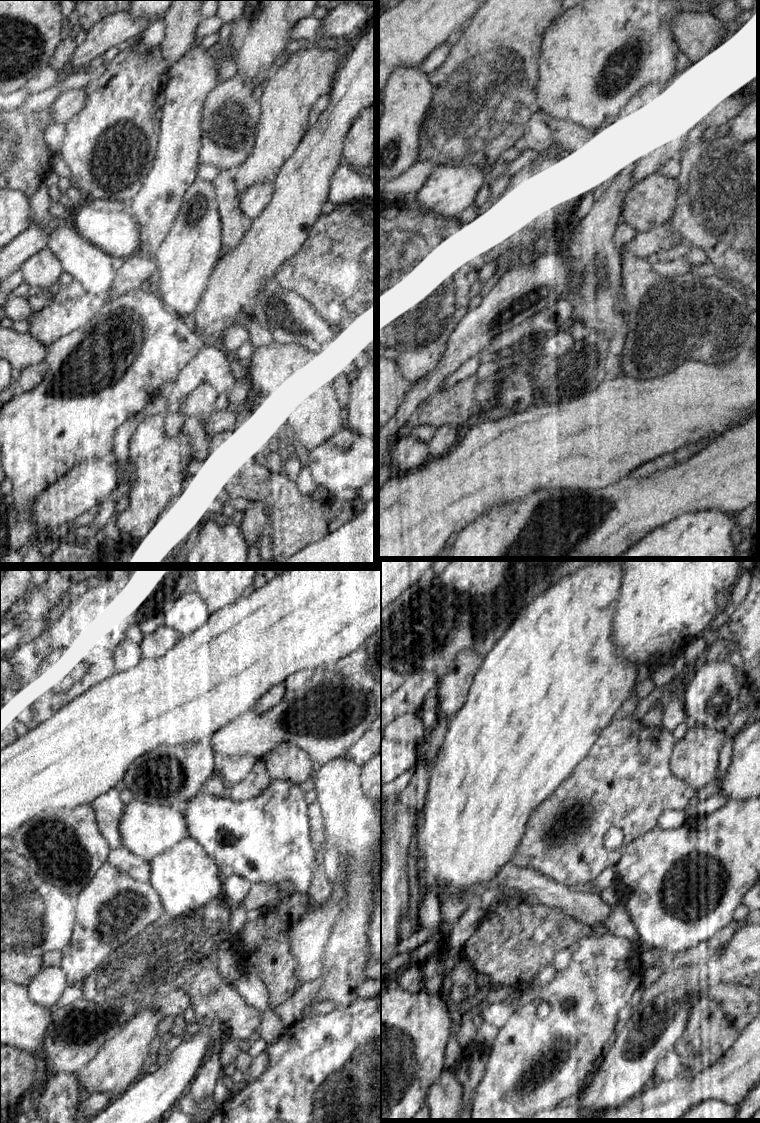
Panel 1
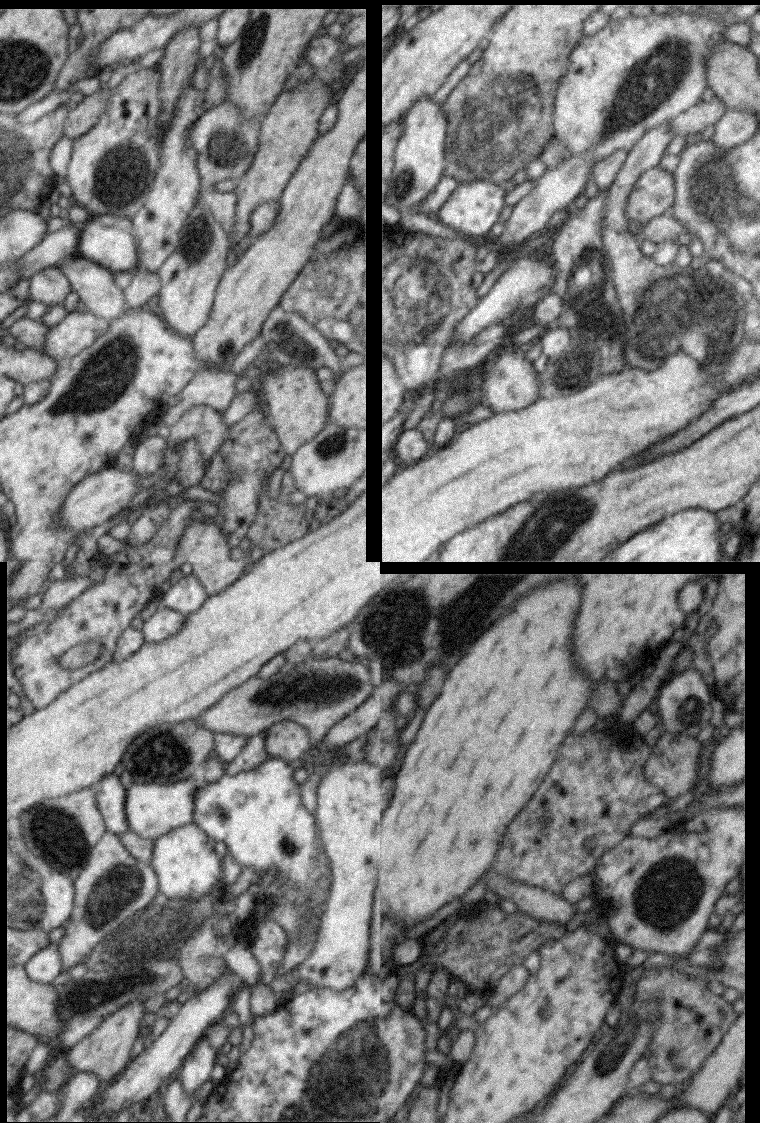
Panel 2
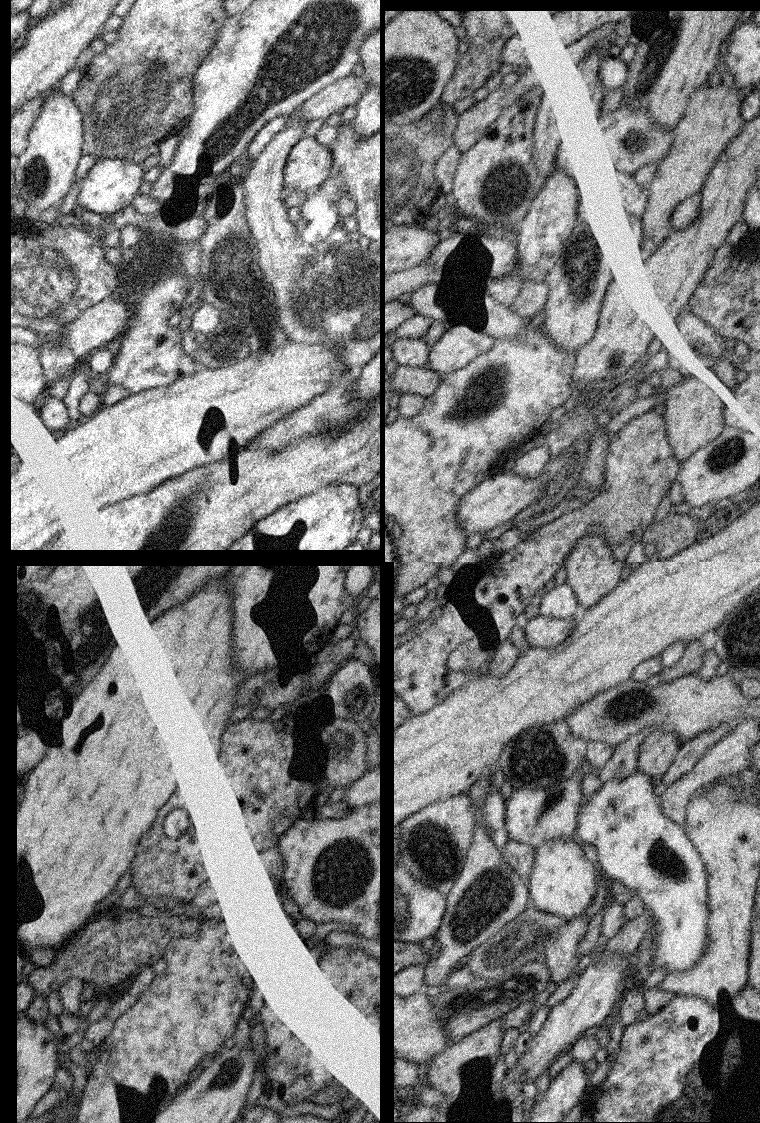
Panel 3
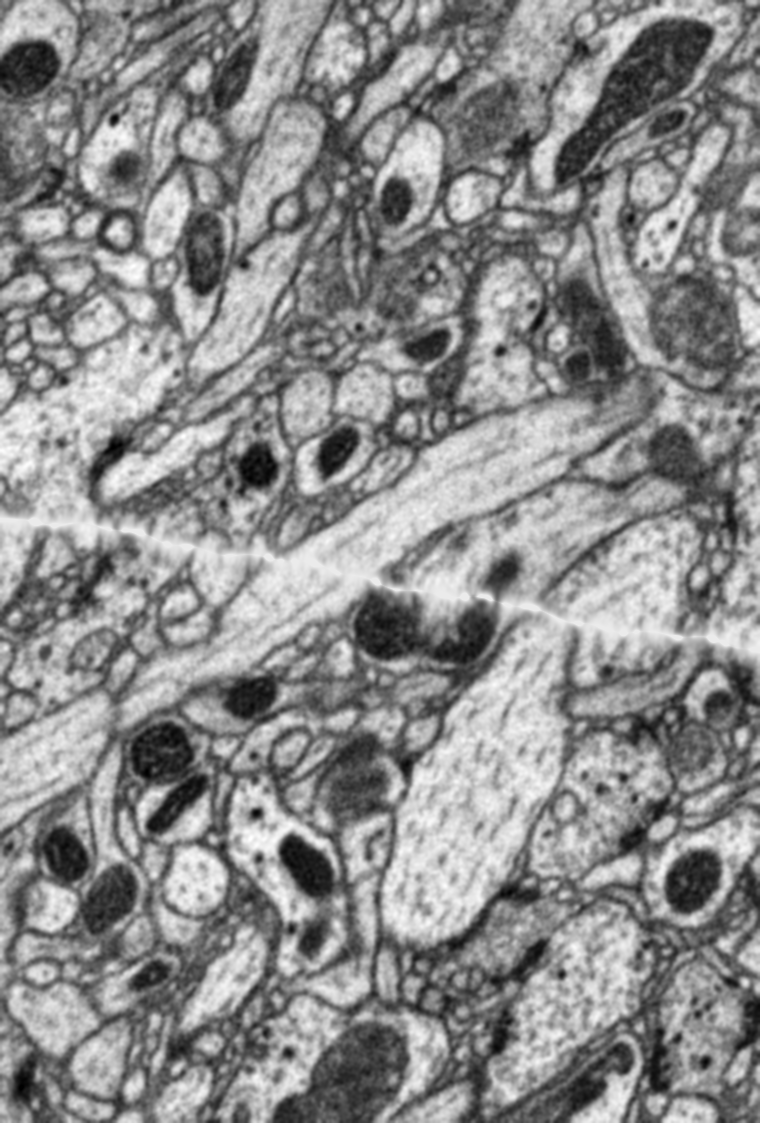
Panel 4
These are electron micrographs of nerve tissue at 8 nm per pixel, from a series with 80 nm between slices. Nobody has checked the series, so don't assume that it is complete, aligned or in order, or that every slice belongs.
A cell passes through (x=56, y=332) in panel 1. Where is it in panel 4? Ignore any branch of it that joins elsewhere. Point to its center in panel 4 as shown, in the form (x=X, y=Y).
(x=101, y=319)

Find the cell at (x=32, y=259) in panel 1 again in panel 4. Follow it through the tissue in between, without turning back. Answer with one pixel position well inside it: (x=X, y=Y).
(x=73, y=277)

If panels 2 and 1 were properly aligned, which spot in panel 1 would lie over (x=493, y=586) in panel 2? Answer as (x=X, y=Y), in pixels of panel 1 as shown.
(x=522, y=582)

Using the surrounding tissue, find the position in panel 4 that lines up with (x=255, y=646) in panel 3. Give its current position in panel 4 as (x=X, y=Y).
(x=608, y=652)

